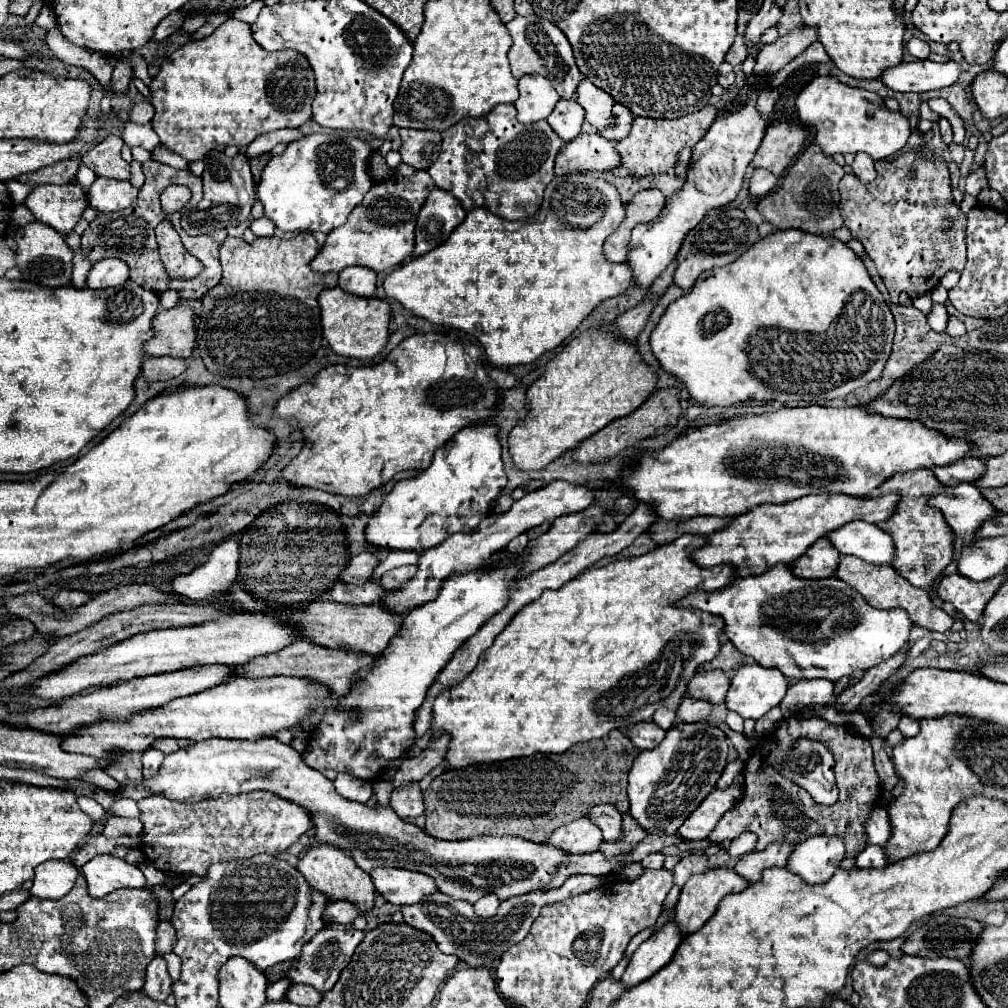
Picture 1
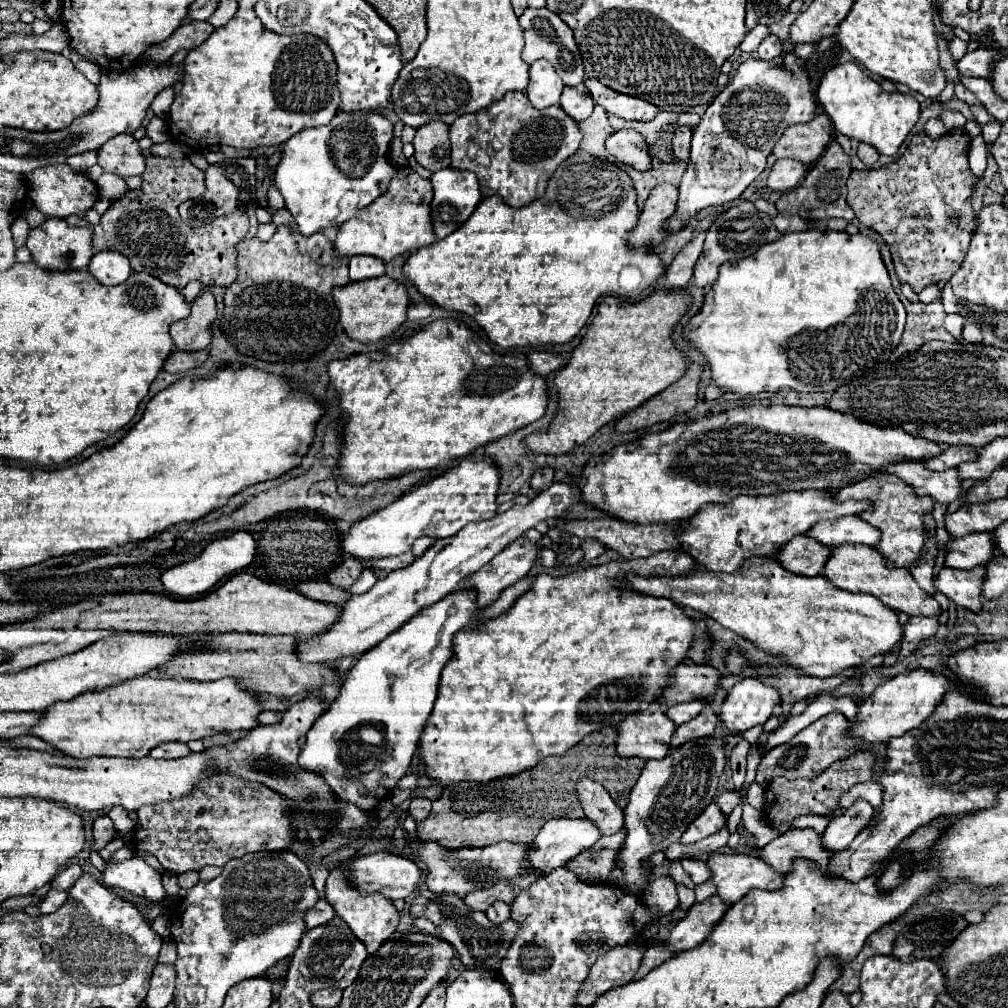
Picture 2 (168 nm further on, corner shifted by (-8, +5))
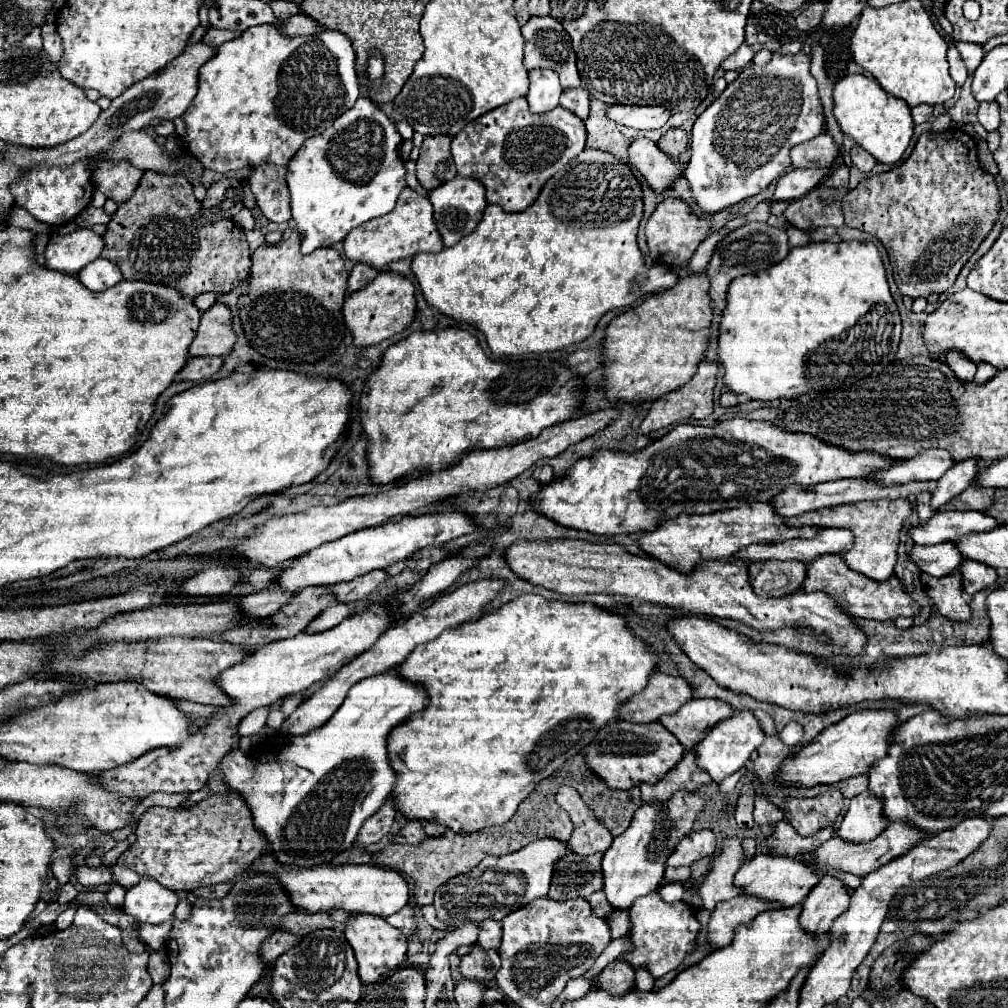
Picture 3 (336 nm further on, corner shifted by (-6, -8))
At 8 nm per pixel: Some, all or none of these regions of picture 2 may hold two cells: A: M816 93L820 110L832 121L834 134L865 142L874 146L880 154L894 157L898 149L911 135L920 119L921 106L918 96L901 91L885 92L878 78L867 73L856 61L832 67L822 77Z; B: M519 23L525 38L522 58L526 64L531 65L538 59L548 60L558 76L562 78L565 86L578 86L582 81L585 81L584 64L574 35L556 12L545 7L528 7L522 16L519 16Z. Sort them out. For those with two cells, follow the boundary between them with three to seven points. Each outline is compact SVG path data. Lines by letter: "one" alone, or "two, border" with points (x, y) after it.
A: one
B: one

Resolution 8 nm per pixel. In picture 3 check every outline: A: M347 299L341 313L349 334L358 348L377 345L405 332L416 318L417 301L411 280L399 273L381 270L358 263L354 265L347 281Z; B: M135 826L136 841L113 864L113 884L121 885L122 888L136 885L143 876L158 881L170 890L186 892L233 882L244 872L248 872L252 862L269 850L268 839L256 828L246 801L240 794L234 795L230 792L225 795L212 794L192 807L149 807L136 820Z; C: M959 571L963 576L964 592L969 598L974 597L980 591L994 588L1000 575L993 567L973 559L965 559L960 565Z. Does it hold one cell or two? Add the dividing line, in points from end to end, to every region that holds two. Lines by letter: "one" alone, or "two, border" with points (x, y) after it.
A: two, border (379, 272), (364, 287), (348, 293)
B: one
C: one

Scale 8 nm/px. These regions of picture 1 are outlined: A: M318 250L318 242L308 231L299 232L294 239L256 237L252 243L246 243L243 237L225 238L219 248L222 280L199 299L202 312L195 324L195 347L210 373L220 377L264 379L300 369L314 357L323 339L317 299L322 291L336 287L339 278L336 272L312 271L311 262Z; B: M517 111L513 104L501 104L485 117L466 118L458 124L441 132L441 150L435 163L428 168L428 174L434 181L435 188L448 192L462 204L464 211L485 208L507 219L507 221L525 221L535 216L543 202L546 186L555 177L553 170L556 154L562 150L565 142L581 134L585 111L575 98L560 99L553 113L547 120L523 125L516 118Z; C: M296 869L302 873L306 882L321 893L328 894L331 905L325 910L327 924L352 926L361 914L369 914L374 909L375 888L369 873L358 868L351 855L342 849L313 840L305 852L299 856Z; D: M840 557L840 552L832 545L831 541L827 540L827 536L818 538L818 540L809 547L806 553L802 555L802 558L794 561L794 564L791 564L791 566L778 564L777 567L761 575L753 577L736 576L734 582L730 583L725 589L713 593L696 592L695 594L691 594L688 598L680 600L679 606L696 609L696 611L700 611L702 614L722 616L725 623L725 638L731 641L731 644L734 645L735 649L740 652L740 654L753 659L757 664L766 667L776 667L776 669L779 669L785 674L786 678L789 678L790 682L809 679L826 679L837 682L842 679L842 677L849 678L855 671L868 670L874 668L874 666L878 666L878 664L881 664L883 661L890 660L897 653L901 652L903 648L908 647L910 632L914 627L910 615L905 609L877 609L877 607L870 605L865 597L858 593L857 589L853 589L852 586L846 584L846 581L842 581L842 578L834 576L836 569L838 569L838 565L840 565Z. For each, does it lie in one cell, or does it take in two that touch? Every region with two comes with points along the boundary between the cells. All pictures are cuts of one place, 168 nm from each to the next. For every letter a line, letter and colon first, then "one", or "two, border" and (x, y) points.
A: one
B: two, border (547, 120), (549, 126), (564, 142)
C: two, border (331, 901), (341, 898), (351, 900), (357, 906), (360, 914)
D: two, border (791, 566), (791, 569), (798, 576), (805, 578), (833, 576)

